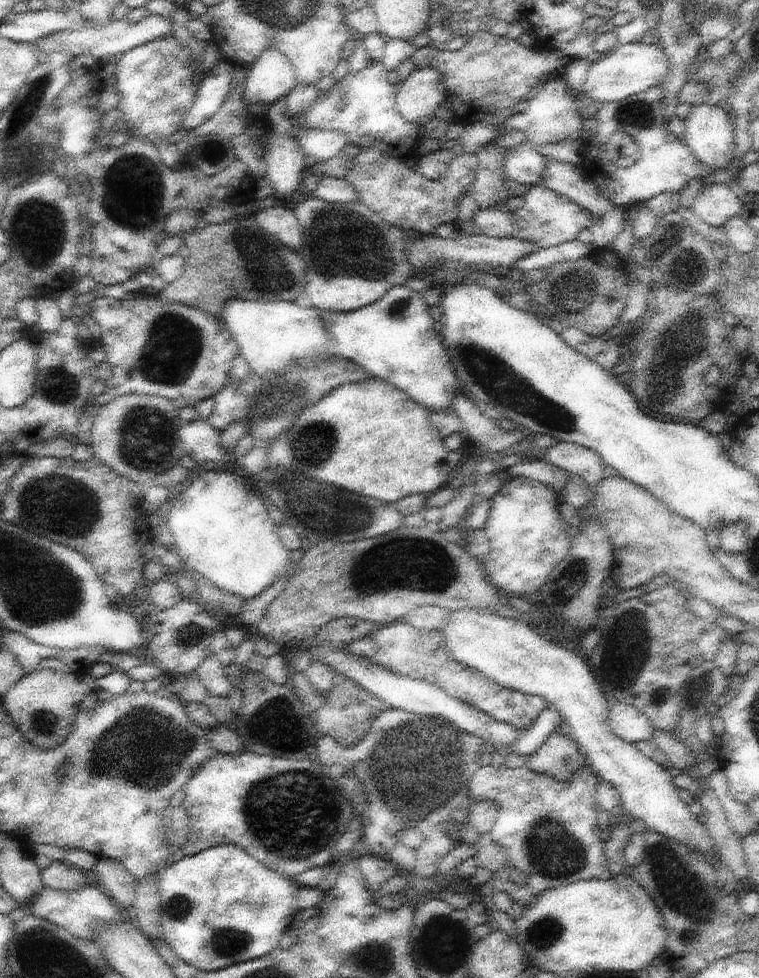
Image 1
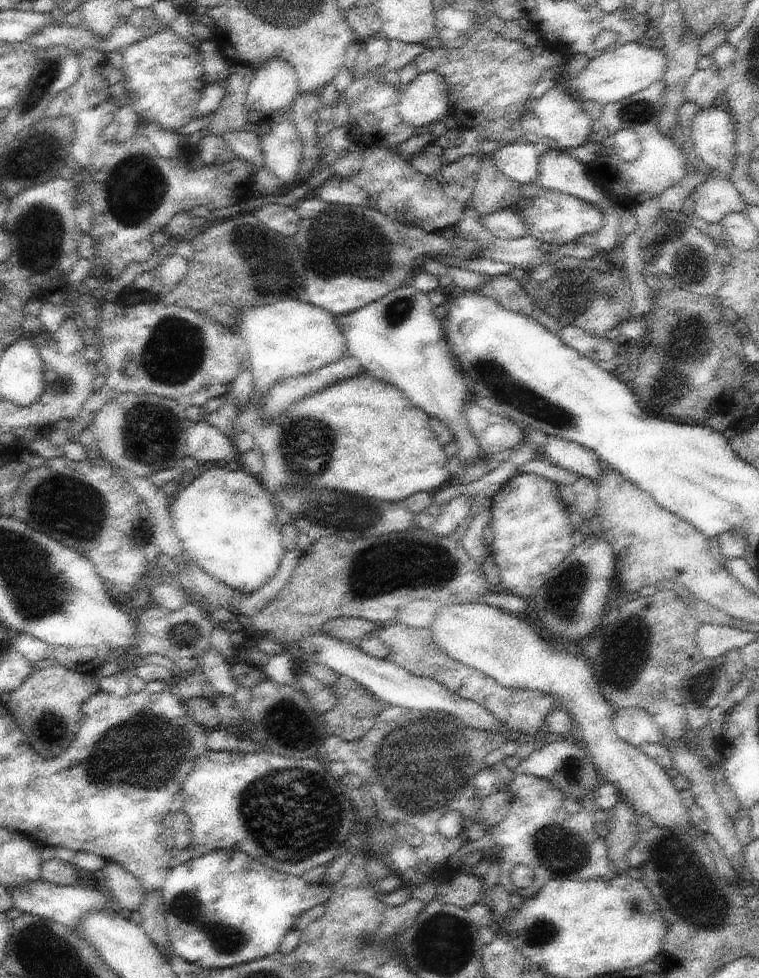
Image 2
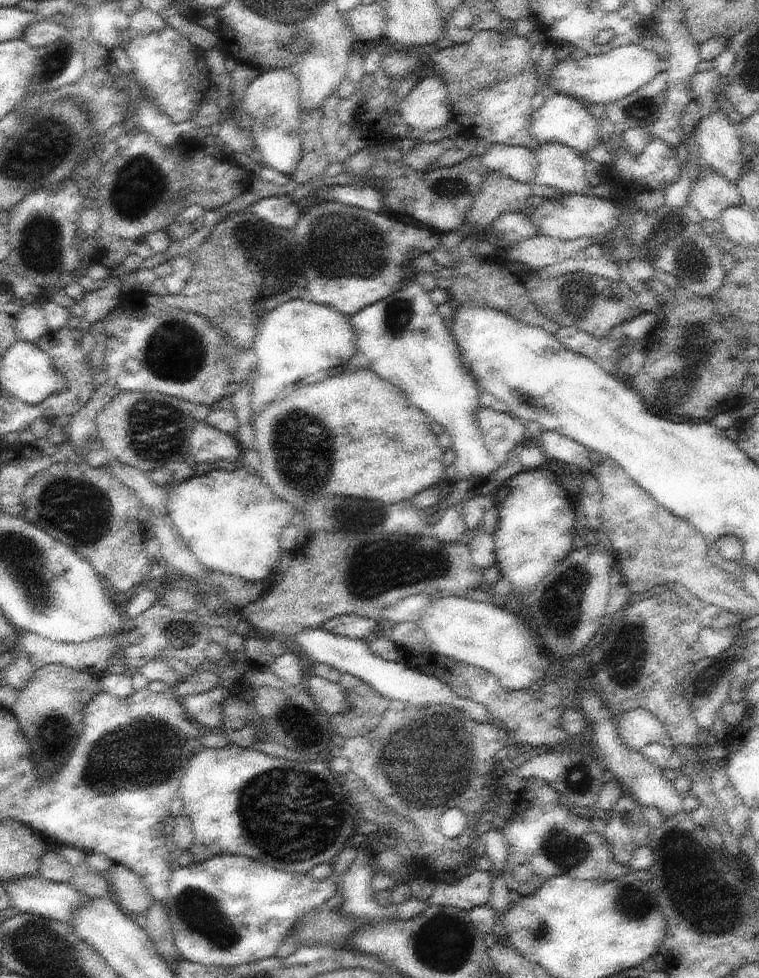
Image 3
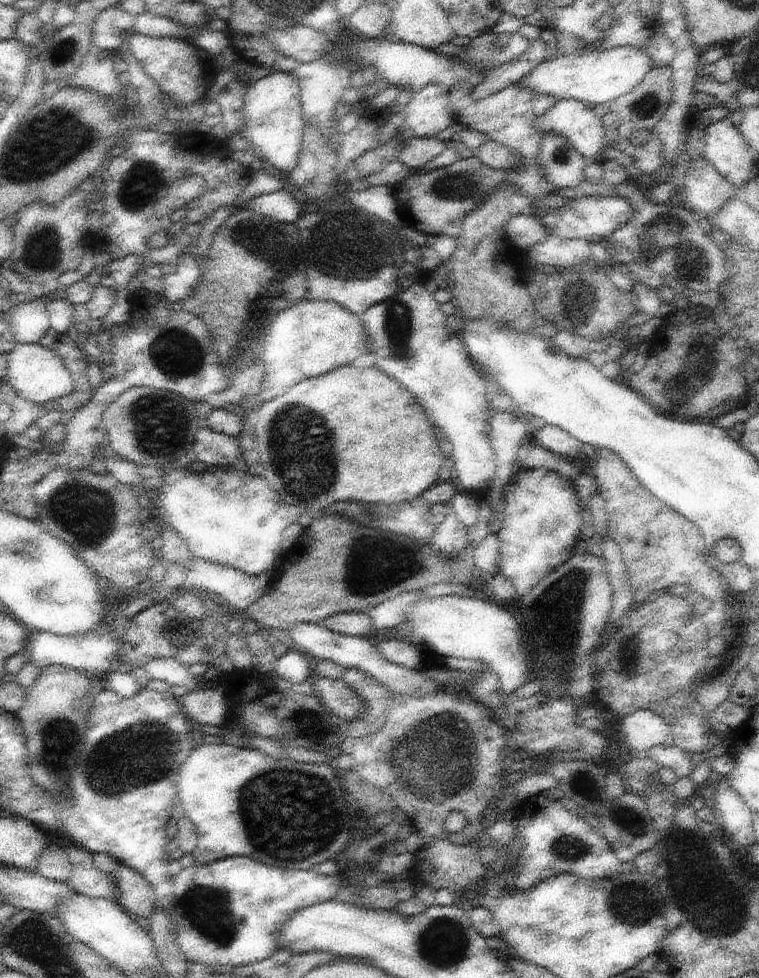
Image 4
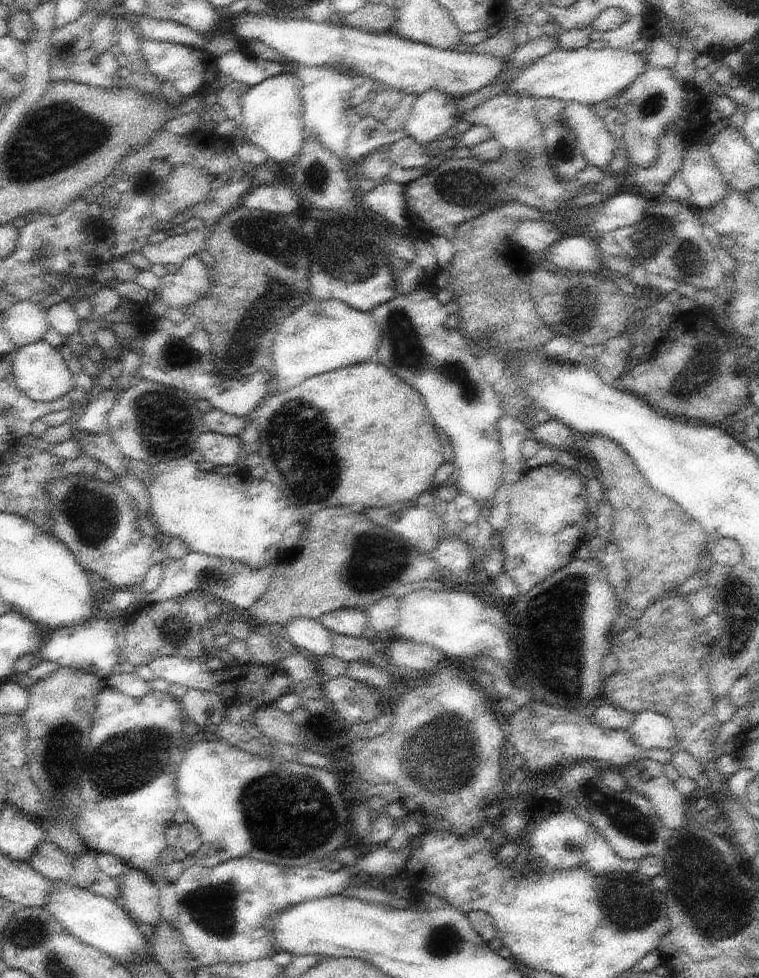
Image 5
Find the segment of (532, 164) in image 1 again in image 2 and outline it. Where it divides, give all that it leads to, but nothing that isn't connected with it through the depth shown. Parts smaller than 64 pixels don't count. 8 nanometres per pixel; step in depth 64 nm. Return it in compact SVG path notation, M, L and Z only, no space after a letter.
M532 143L500 145L492 154L494 166L521 185L536 182L540 170L540 152Z

